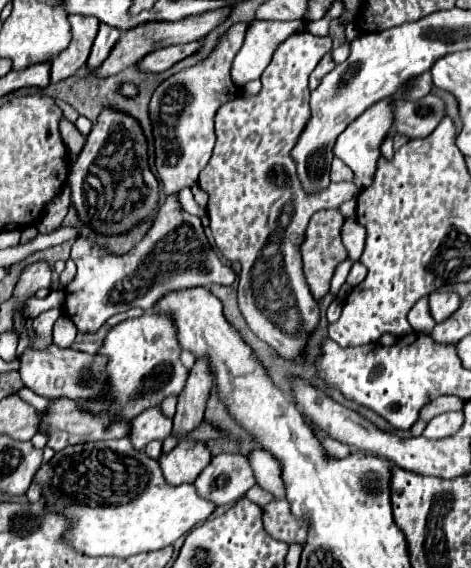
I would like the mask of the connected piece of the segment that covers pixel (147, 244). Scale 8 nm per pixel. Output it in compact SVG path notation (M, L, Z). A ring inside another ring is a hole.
M178 194L166 198L152 228L128 254L116 258L78 238L72 246L72 260L78 266L78 274L66 286L64 312L80 332L96 332L110 316L128 308L152 310L154 302L170 290L232 284L236 280L236 272L224 266L210 248L200 218L182 210Z

